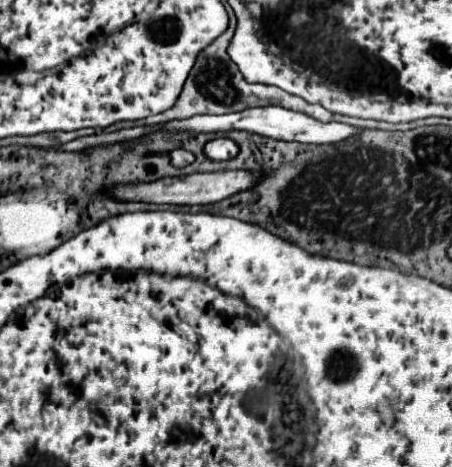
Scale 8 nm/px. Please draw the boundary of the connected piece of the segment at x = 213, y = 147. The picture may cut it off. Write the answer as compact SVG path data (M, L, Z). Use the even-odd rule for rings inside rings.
M216 138L216 140L210 140L204 148L206 156L212 158L212 160L230 160L238 154L238 144L230 138Z

